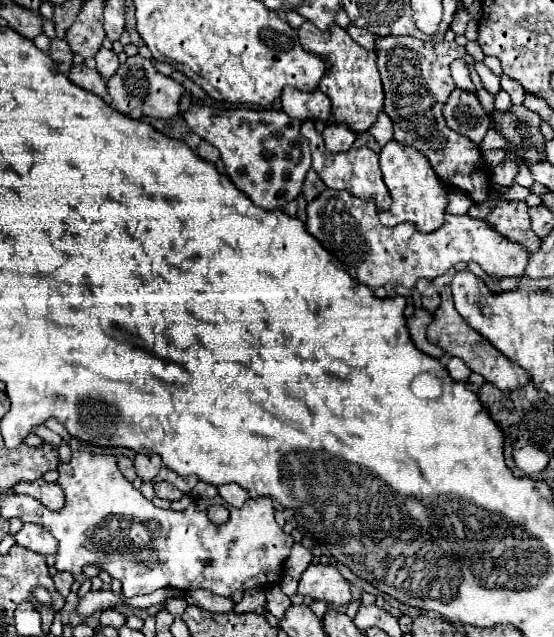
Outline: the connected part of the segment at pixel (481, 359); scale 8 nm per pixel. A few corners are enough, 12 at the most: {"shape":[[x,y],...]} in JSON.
{"shape":[[448,287],[428,339],[500,389],[530,383],[524,369],[458,315]]}

